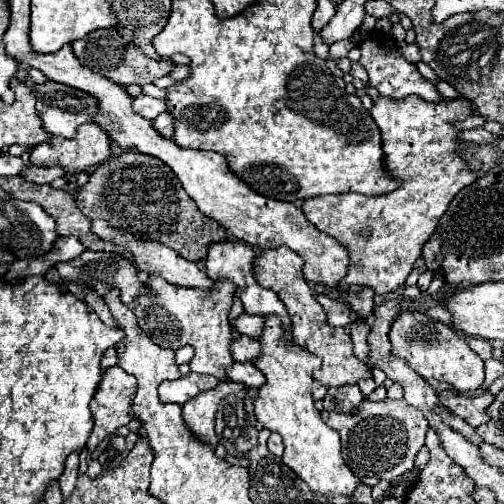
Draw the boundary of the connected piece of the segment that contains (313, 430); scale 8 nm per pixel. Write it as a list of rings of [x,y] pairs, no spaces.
[[[264,316],[264,330],[258,336],[260,354],[252,364],[264,374],[266,382],[258,388],[254,396],[254,412],[262,426],[278,432],[284,440],[282,460],[290,466],[308,486],[318,494],[342,494],[352,496],[360,480],[344,464],[340,456],[340,436],[334,432],[314,408],[314,398],[310,394],[312,372],[320,366],[320,358],[306,352],[306,348],[288,344],[284,338],[284,328],[278,316]]]

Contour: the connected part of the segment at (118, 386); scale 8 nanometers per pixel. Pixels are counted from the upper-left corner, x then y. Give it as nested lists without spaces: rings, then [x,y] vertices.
[[[112,366],[102,372],[102,382],[90,402],[90,410],[94,414],[94,428],[86,442],[90,454],[108,434],[114,434],[120,426],[126,426],[132,420],[132,396],[134,376],[126,374],[120,366]]]

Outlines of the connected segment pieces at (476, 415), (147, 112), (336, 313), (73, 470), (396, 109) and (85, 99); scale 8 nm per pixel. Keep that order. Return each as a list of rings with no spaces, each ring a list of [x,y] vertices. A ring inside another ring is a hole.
[[[444,390],[438,394],[438,398],[440,398],[442,406],[446,406],[454,414],[462,416],[472,428],[478,428],[480,424],[486,424],[490,420],[486,410],[494,402],[494,396],[488,390],[484,390],[482,394],[476,394],[476,396],[468,396],[468,394],[454,392],[454,390]]]
[[[140,96],[140,98],[134,98],[134,110],[138,114],[142,114],[144,118],[156,118],[160,116],[162,112],[168,110],[166,102],[164,100],[158,100],[158,98],[152,98],[152,96]]]
[[[322,292],[316,294],[316,300],[322,304],[322,308],[326,310],[326,316],[330,326],[334,327],[345,327],[351,323],[350,313],[351,310],[348,310],[346,304],[338,302],[336,298],[330,298]]]
[[[72,454],[70,458],[66,458],[66,466],[64,466],[62,478],[58,480],[64,498],[68,498],[68,496],[72,494],[72,490],[74,490],[74,482],[76,482],[76,476],[78,476],[78,456]]]
[[[408,96],[404,100],[390,100],[390,98],[378,98],[372,108],[372,118],[380,126],[382,132],[382,144],[384,144],[384,164],[388,168],[388,174],[398,178],[402,182],[400,188],[396,188],[390,194],[382,196],[362,196],[362,194],[340,194],[340,196],[316,196],[308,198],[302,204],[302,210],[306,212],[306,218],[318,226],[322,232],[334,236],[338,242],[346,244],[350,250],[350,270],[344,278],[344,286],[360,284],[374,290],[374,294],[388,294],[400,288],[408,274],[414,268],[416,258],[422,254],[422,246],[426,240],[434,234],[440,216],[448,210],[450,200],[466,186],[470,186],[482,172],[472,170],[458,154],[460,150],[460,128],[456,128],[454,120],[466,120],[472,116],[472,102],[466,98],[456,100],[442,100],[442,102],[424,102],[418,96]],[[364,228],[372,230],[370,238],[364,238],[360,232]]]
[[[46,80],[44,84],[34,84],[38,118],[48,134],[72,138],[80,124],[94,118],[98,106],[96,100],[76,88],[68,88]]]

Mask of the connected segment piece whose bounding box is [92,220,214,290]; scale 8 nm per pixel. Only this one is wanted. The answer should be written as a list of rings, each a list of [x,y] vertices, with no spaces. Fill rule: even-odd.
[[[92,220],[92,232],[96,236],[100,236],[102,240],[108,240],[108,242],[114,242],[114,244],[122,244],[128,248],[128,252],[132,254],[134,258],[134,264],[138,266],[140,272],[146,272],[146,274],[158,274],[162,276],[164,280],[168,280],[170,284],[176,284],[176,286],[190,286],[190,288],[202,288],[202,290],[210,290],[212,288],[212,280],[208,278],[206,272],[202,272],[194,262],[188,262],[184,260],[180,254],[176,254],[172,248],[168,246],[162,246],[158,242],[146,242],[146,240],[138,240],[134,238],[134,234],[126,234],[126,232],[120,232],[120,230],[114,230],[110,228],[106,222],[102,220]]]

